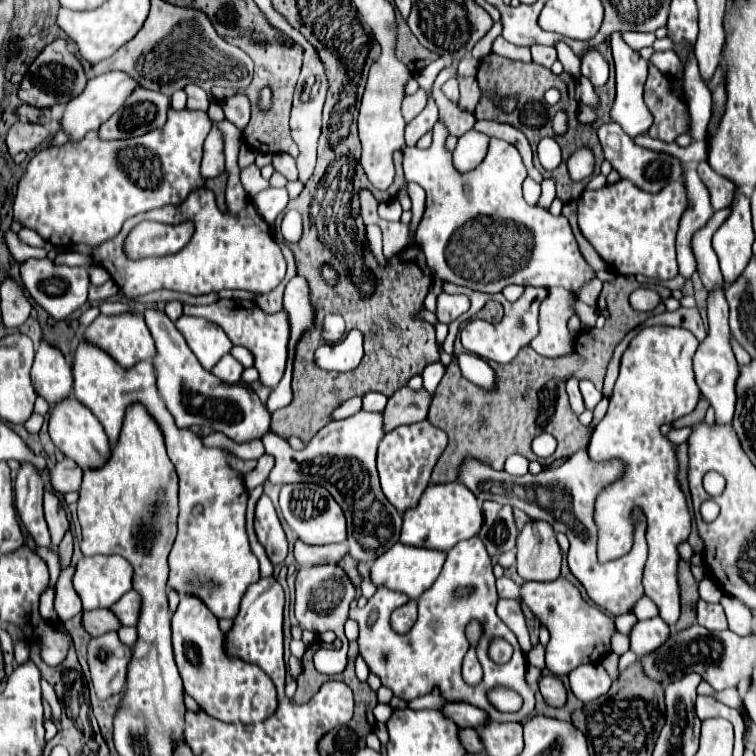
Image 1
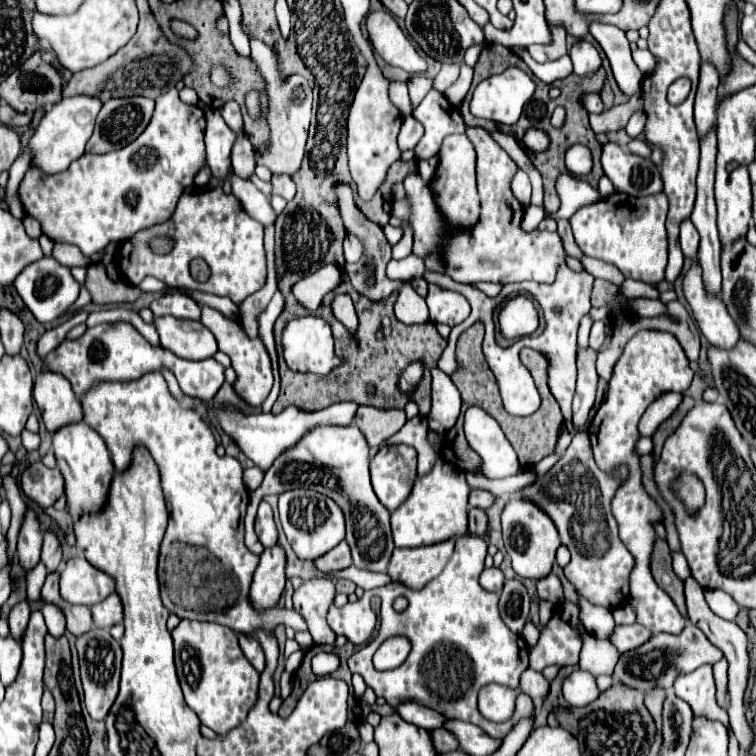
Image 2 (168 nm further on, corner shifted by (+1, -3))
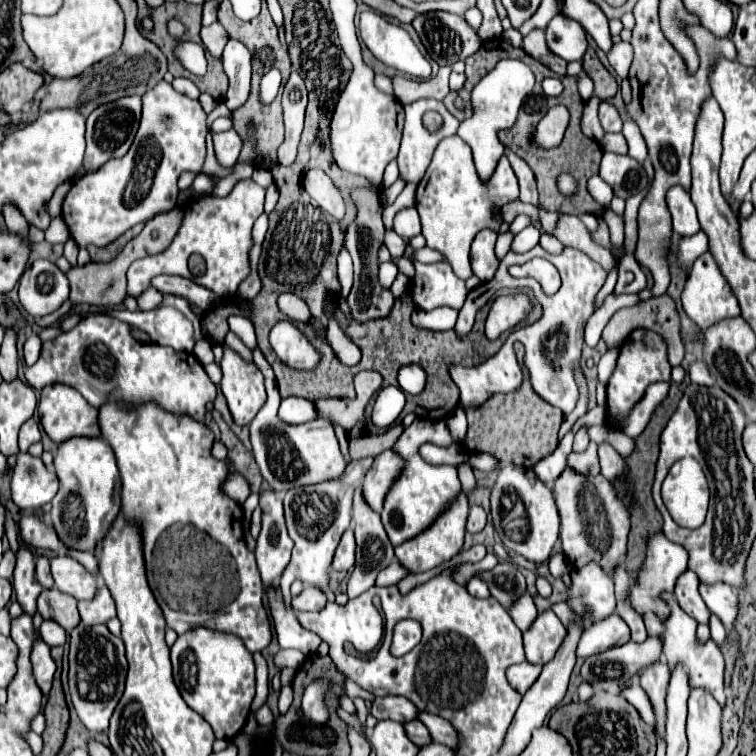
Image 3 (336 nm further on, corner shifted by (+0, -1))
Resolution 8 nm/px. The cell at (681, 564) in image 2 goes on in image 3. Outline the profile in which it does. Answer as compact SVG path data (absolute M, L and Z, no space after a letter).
M662 532L654 534L648 538L648 544L646 544L646 558L644 558L644 564L640 566L640 570L636 572L636 580L632 582L632 588L628 592L628 600L630 600L630 606L634 612L638 612L640 616L652 612L658 616L660 622L666 622L668 620L668 604L664 602L662 594L668 592L672 594L674 592L674 584L676 584L676 578L686 570L688 566L688 552L680 546L680 544L674 544L670 542Z

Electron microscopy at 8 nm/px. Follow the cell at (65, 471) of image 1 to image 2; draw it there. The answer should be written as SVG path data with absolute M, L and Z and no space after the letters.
M43 462L31 464L19 480L23 492L43 508L53 506L63 496L63 476L57 468L47 468Z

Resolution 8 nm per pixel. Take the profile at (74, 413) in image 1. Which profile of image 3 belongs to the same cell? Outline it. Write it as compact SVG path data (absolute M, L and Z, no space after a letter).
M70 438L54 456L60 490L52 498L50 520L68 550L94 552L118 514L118 466L112 448L102 438Z

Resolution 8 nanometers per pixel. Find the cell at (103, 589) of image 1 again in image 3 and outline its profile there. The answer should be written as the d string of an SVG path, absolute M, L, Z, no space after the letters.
M54 556L50 558L52 578L56 588L64 594L74 596L76 600L90 600L96 594L98 582L80 562L70 556Z

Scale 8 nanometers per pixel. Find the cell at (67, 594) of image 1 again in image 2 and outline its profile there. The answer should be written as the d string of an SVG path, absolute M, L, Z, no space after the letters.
M45 604L45 606L41 608L41 612L43 612L43 616L45 616L45 624L47 624L51 636L61 636L61 634L65 634L65 618L63 618L63 610L59 610L57 606Z

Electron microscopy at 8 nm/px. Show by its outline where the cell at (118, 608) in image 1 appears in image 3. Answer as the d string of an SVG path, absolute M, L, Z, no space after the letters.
M100 584L98 592L92 600L78 602L78 612L80 612L82 624L94 626L94 624L104 624L110 618L114 618L116 616L116 606L114 606L114 600L112 600L108 588L104 584Z

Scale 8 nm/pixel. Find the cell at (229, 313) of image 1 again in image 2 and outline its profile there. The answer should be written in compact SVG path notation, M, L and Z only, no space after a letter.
M203 306L201 308L203 314L201 314L201 324L207 326L215 338L217 338L217 344L219 344L219 350L225 352L229 358L231 358L231 366L235 368L237 372L237 382L235 382L235 390L241 394L243 400L247 400L251 406L261 406L265 402L265 398L269 396L271 392L271 386L273 386L273 370L271 370L271 358L261 342L261 338L255 338L251 340L241 322L235 318L227 318L223 314L219 314L219 310L215 308L209 308L209 306Z

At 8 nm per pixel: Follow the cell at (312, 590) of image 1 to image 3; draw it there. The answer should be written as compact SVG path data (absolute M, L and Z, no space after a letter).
M304 588L296 598L292 598L292 606L298 612L320 612L326 606L326 596L322 590Z

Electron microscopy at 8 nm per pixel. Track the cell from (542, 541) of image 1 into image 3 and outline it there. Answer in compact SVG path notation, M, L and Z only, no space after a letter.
M516 464L500 468L498 478L490 490L490 504L494 528L508 550L536 564L546 562L550 558L554 542L558 540L560 518L550 486L544 484L532 468L520 468Z

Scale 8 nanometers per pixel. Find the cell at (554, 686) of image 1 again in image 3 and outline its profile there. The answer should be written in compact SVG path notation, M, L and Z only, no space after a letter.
M520 662L512 668L508 668L506 676L508 676L508 684L512 684L512 688L516 692L524 694L536 682L536 676L540 676L540 672L542 672L542 666L536 666L530 662Z

